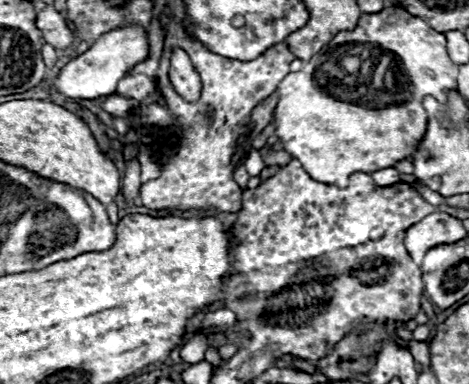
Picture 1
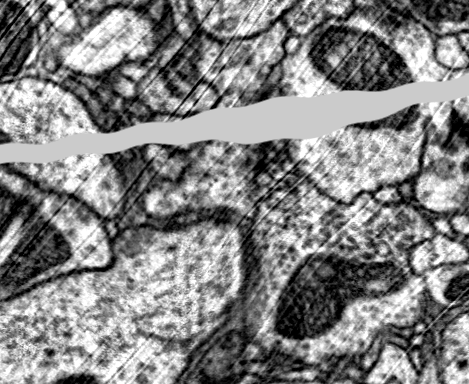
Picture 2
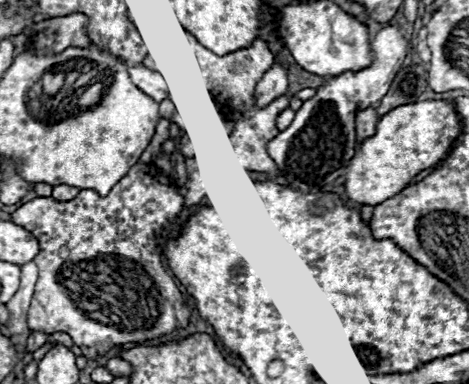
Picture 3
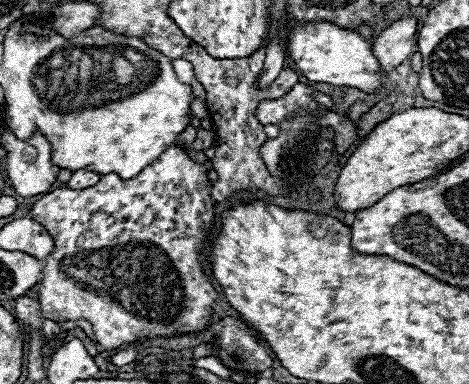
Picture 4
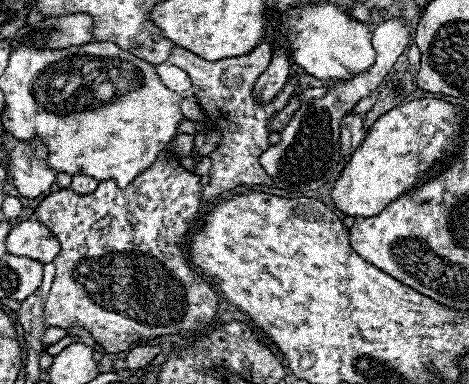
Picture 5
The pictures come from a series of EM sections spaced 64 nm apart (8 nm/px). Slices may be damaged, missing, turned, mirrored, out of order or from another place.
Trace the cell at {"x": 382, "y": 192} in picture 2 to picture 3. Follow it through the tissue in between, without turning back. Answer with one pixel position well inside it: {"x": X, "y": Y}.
{"x": 62, "y": 193}

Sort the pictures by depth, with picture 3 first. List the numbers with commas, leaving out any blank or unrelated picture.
3, 5, 4, 2, 1

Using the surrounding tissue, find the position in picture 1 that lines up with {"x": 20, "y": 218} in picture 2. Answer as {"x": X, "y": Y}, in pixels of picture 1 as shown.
{"x": 33, "y": 207}

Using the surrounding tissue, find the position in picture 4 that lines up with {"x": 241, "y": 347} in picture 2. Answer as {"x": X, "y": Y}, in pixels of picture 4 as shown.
{"x": 225, "y": 329}

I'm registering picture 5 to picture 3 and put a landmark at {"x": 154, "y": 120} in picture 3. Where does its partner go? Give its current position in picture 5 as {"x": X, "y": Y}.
{"x": 173, "y": 113}

